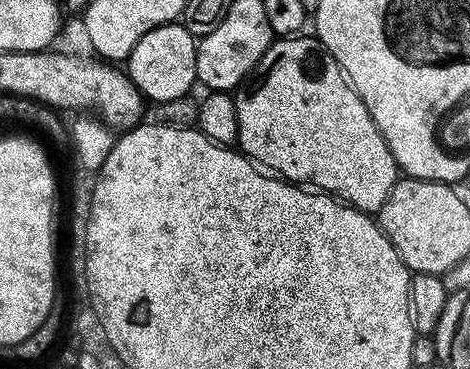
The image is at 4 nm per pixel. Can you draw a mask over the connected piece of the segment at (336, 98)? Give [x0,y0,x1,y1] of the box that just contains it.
[234,34,397,213]

